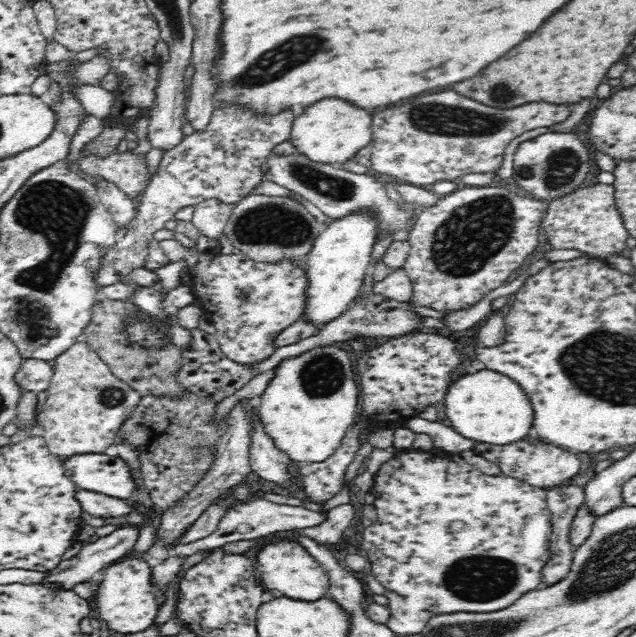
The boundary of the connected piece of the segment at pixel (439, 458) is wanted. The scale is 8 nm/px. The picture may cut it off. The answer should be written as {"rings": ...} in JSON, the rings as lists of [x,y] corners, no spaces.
{"rings":[[[402,449],[390,460],[387,460],[374,474],[374,486],[371,488],[375,496],[373,504],[377,510],[377,520],[364,528],[362,532],[362,550],[366,552],[368,572],[387,591],[395,592],[406,598],[424,598],[430,600],[430,608],[436,614],[444,615],[453,612],[496,612],[514,604],[523,594],[536,590],[543,582],[542,571],[549,558],[549,541],[552,532],[550,509],[547,505],[547,489],[532,486],[522,480],[512,478],[503,473],[490,476],[469,465],[458,453],[444,453],[444,450],[420,451]]]}

